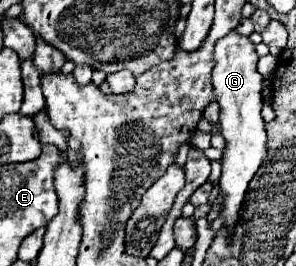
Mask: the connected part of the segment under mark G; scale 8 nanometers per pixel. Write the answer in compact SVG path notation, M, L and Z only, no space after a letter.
M236 29L230 31L226 37L218 39L214 49L216 67L212 73L214 93L220 105L220 125L222 135L226 139L226 149L222 157L222 177L220 177L220 191L226 195L224 207L222 207L222 221L228 231L234 229L234 223L238 219L238 211L244 199L244 193L248 189L250 179L258 171L262 159L266 157L266 131L262 121L262 81L264 77L258 73L256 63L258 55L254 49L254 43L240 35Z

